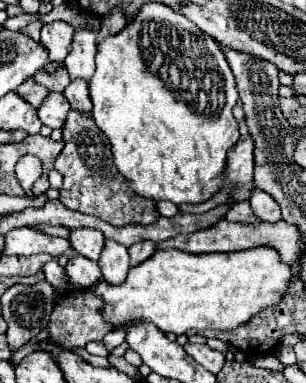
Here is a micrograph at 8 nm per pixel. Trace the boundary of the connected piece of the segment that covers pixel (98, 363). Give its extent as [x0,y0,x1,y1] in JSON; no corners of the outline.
[72,348,109,367]

